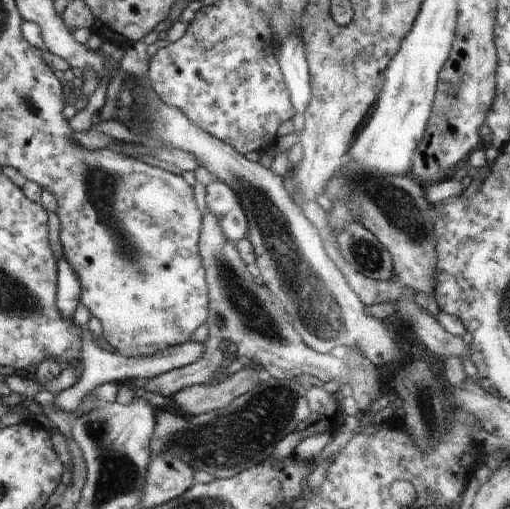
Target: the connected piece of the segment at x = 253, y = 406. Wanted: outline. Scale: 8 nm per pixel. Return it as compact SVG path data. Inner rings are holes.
M270 377L217 411L191 417L160 408L150 442L150 458L172 456L181 459L194 472L202 470L215 478L231 478L266 461L279 441L300 430L309 411L305 391L297 381Z

